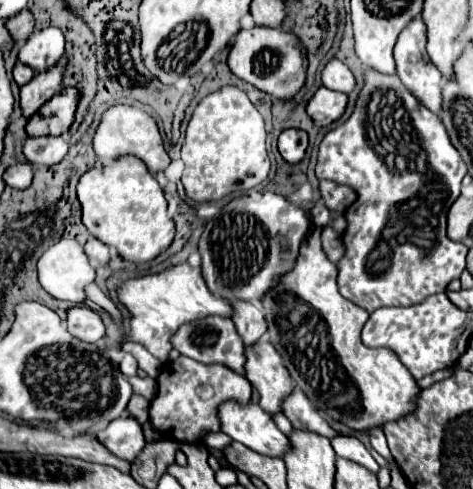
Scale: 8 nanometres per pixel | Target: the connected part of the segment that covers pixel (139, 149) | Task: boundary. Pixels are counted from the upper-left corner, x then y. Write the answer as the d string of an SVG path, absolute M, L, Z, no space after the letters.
M115 105L103 113L101 125L97 127L97 133L93 139L93 147L101 161L115 161L123 155L135 155L147 165L147 169L153 175L159 171L165 171L171 163L171 157L165 151L155 119L149 117L145 111L137 107L129 107L129 105Z

